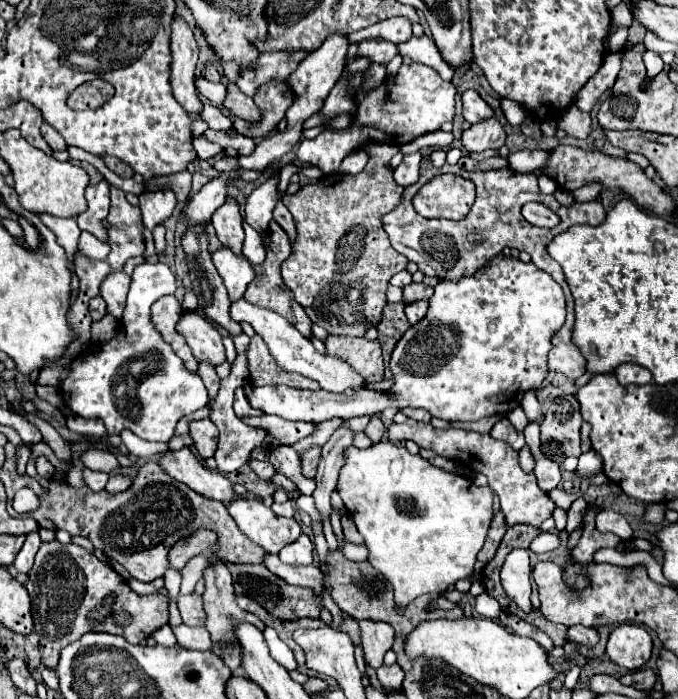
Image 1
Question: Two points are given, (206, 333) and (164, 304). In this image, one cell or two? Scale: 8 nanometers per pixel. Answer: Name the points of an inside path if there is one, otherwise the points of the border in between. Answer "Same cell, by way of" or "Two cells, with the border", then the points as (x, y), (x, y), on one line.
Two cells, with the border (184, 312), (181, 320), (178, 320), (176, 330), (185, 337), (192, 354), (199, 362)

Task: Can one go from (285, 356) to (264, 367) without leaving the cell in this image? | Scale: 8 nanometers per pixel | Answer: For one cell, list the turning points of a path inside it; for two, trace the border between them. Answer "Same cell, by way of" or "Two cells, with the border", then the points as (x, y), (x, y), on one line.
Two cells, with the border (257, 334), (265, 340), (270, 354), (274, 357), (274, 362), (277, 362), (277, 365), (282, 370), (295, 372), (317, 381)

